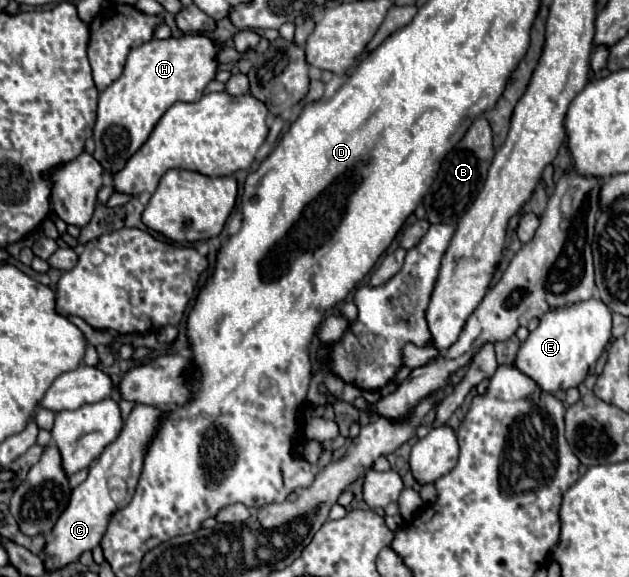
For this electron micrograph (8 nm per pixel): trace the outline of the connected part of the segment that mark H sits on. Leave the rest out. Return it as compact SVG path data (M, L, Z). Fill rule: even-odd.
M189 33L183 37L151 39L129 53L123 75L99 95L97 123L93 129L97 147L93 157L103 165L105 179L119 171L147 141L155 123L173 103L193 103L201 99L207 83L215 79L219 51L221 45L215 39L203 33Z

